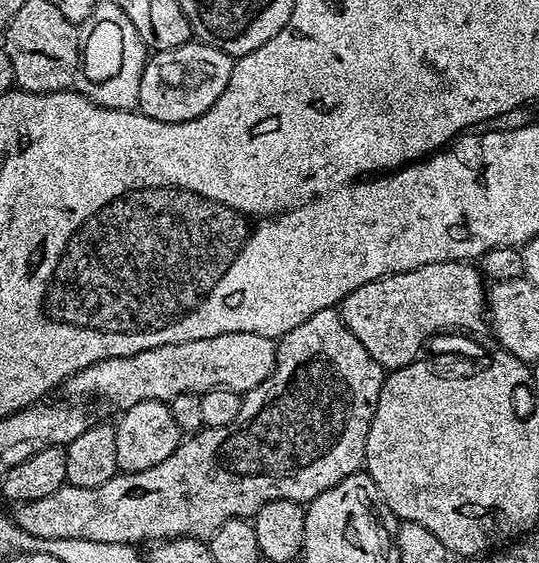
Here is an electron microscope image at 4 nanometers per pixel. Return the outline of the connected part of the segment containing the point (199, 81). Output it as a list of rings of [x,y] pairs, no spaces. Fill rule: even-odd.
[[[196,40],[174,50],[156,51],[143,68],[137,101],[140,113],[160,122],[190,122],[203,116],[223,96],[233,64],[230,55]]]

